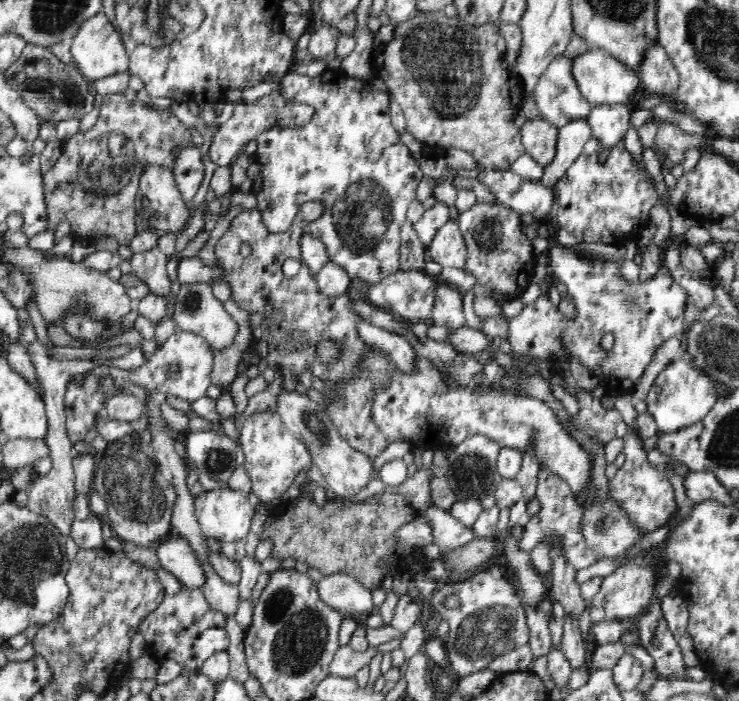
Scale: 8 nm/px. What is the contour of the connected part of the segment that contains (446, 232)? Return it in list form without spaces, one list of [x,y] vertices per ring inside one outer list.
[[[450,220],[440,230],[427,247],[428,258],[441,266],[464,269],[467,247],[456,220]]]

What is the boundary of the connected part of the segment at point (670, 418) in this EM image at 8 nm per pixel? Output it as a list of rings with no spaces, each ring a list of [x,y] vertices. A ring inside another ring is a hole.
[[[676,358],[658,374],[653,388],[646,395],[647,412],[654,417],[659,431],[674,434],[676,431],[699,423],[719,398],[717,382],[695,367],[686,358]]]

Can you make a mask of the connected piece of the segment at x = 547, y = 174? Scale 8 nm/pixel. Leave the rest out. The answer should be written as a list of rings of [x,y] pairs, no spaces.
[[[572,120],[571,123],[560,129],[554,161],[549,166],[544,167],[541,184],[544,187],[553,188],[578,159],[578,156],[582,154],[584,146],[592,138],[592,130],[587,120]]]

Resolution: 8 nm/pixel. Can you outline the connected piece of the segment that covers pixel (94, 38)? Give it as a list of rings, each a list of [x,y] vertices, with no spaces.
[[[100,11],[98,15],[84,22],[78,34],[70,39],[72,62],[90,82],[129,70],[129,56],[121,35],[122,33],[114,27],[108,16]]]

